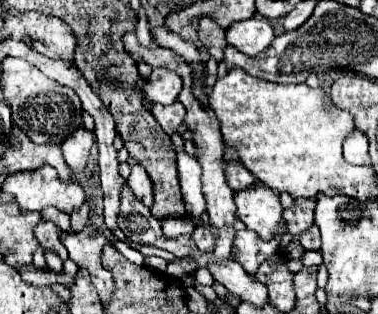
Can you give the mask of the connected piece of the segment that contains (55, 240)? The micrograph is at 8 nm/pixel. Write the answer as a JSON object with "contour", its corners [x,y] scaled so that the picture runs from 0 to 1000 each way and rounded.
{"contour":[[[108,697],[93,723],[93,755],[98,755],[98,768],[108,774],[114,793],[140,793],[161,825],[177,825],[177,799],[161,774],[161,742],[156,742],[146,710]]]}

